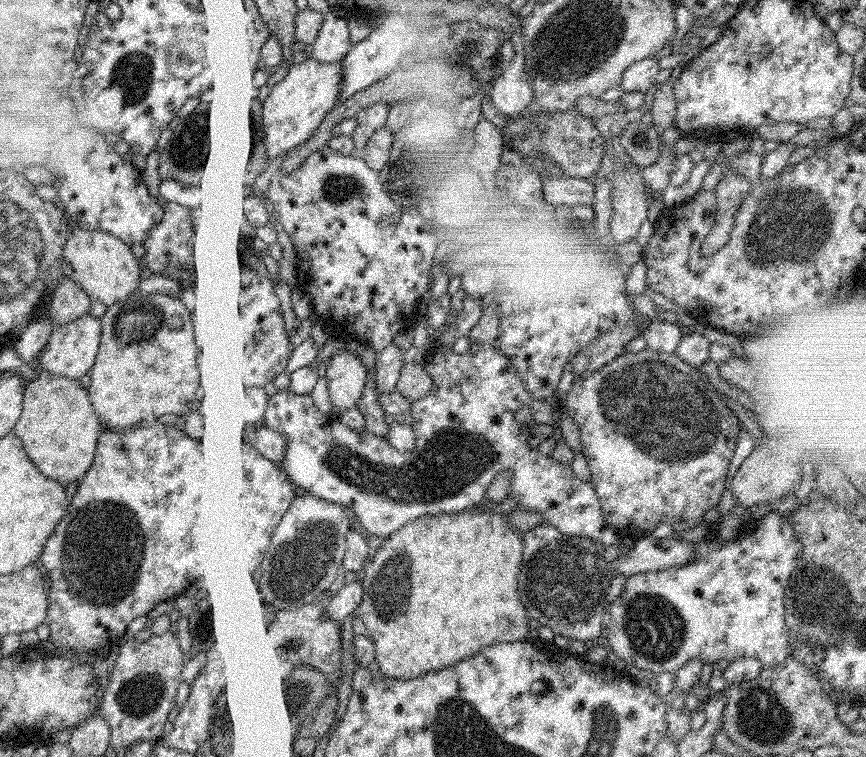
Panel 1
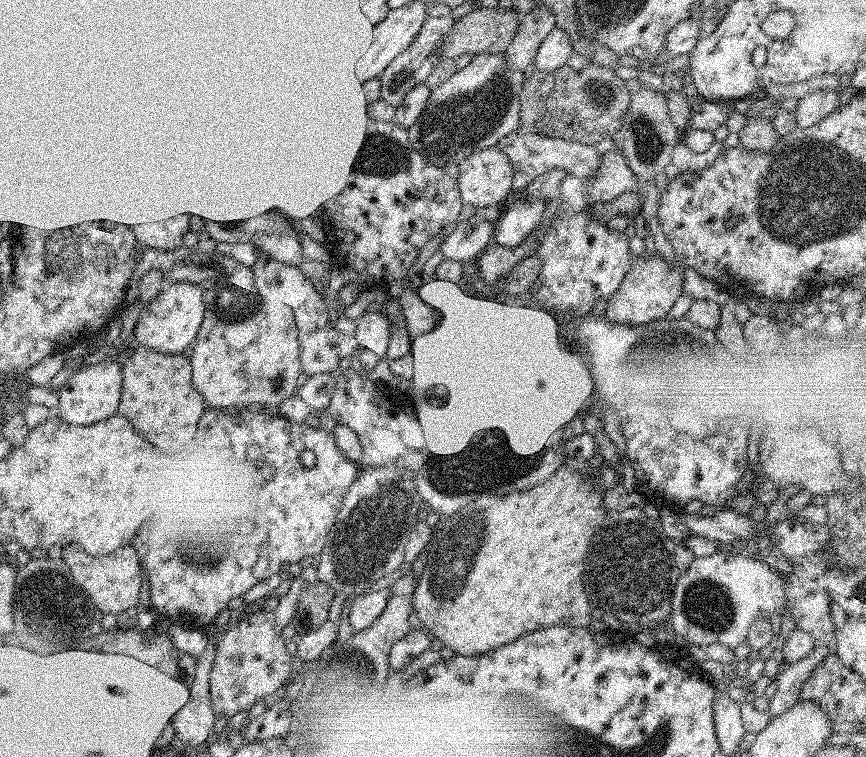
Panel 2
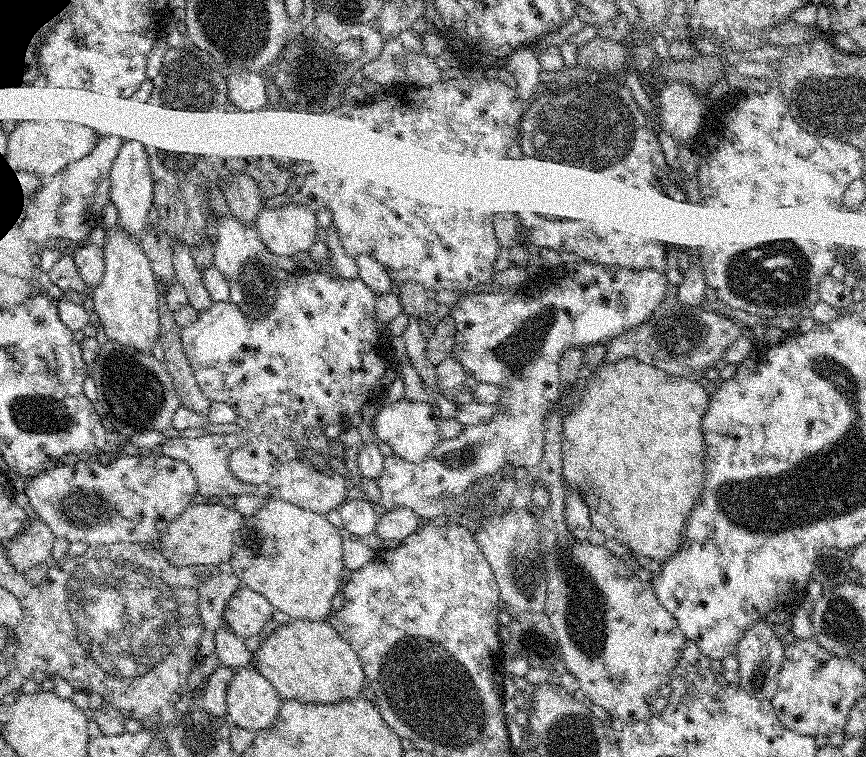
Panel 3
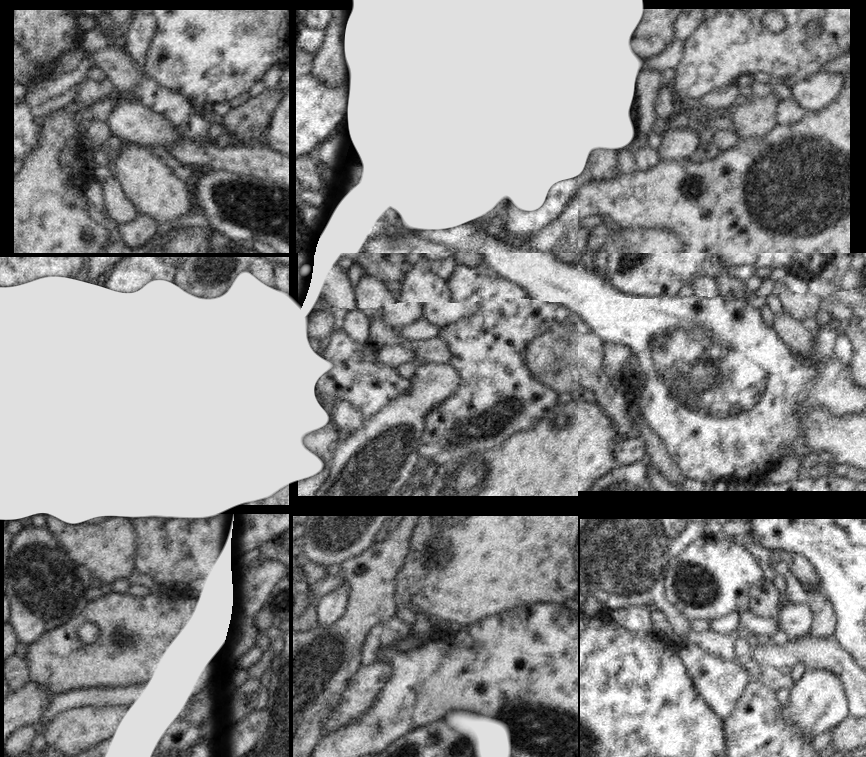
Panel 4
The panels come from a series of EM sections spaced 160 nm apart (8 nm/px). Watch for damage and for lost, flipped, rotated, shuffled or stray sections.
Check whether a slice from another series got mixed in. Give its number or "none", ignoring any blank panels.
none

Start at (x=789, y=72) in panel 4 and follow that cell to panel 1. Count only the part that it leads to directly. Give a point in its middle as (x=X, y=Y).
(x=728, y=92)

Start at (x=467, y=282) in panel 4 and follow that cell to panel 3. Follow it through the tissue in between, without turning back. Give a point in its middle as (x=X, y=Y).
(x=515, y=341)

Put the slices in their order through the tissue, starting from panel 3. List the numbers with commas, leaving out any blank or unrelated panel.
3, 1, 2, 4

